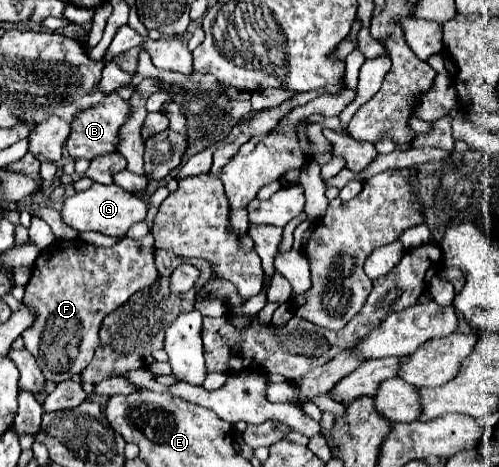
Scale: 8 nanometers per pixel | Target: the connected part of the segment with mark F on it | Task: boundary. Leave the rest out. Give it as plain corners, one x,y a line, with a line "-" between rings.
151,233
139,241
123,237
109,249
89,245
81,239
55,241
43,249
25,287
23,303
33,311
35,321
33,327
23,331
23,339
45,379
61,383
79,375
93,359
103,317
123,305
135,291
155,281
157,269
153,263

